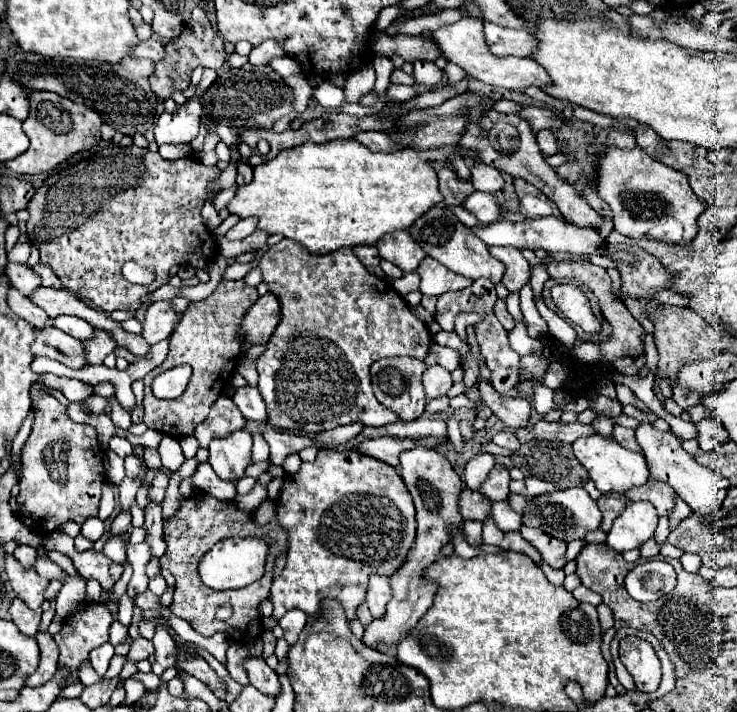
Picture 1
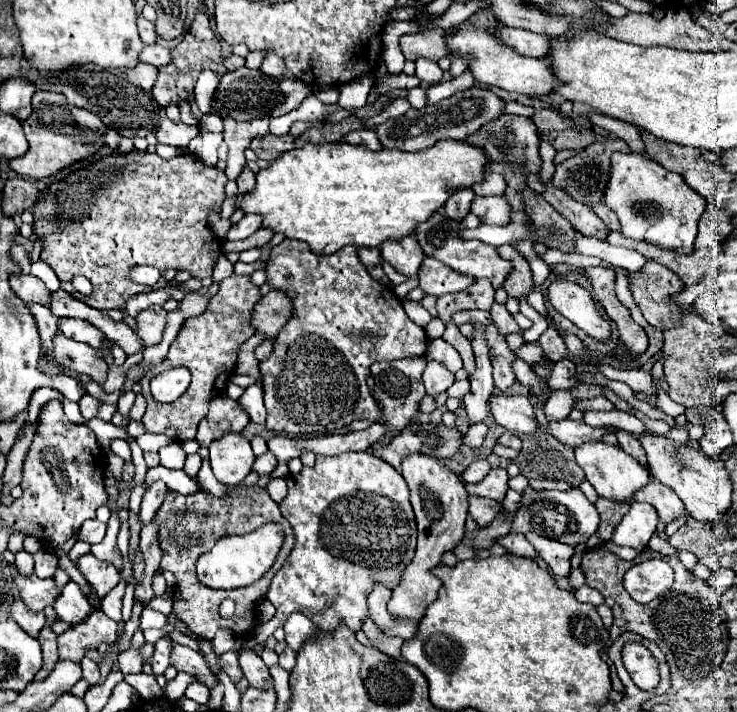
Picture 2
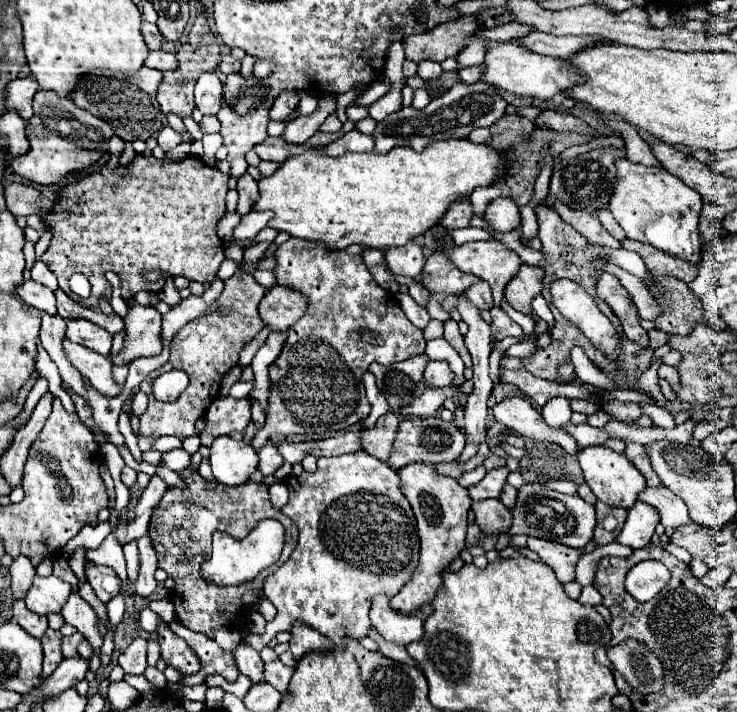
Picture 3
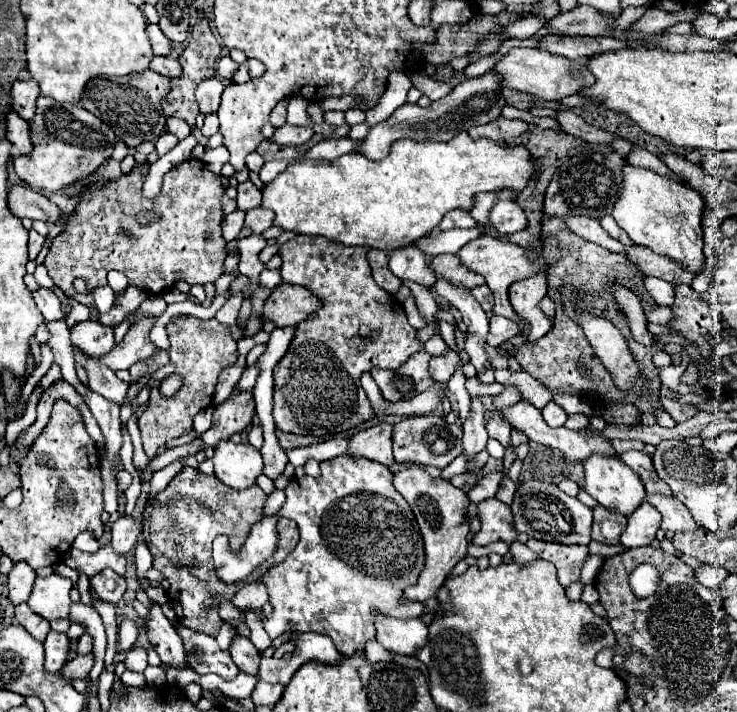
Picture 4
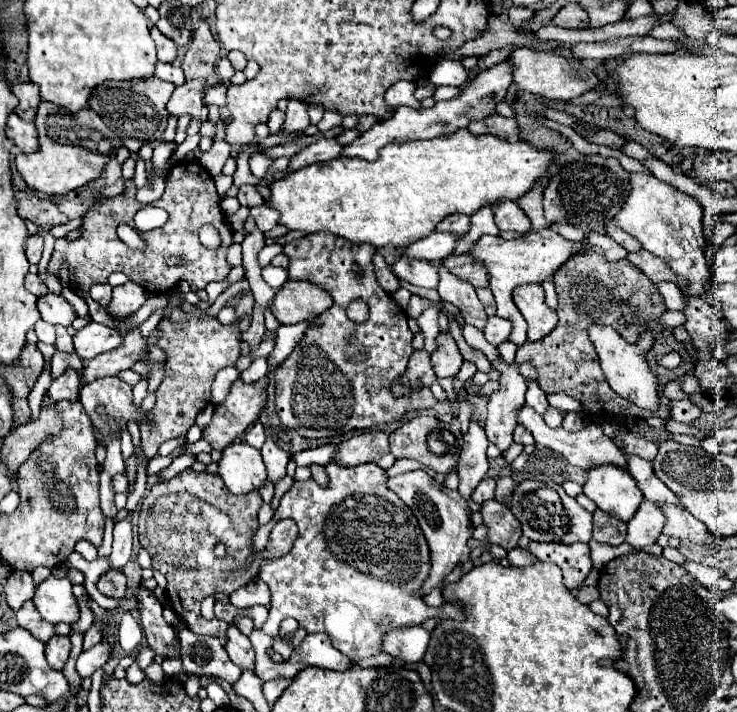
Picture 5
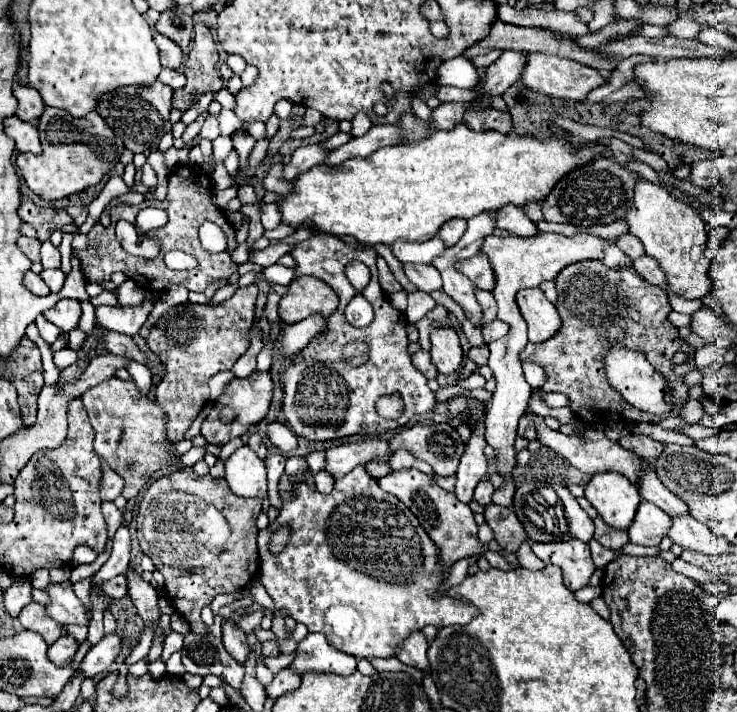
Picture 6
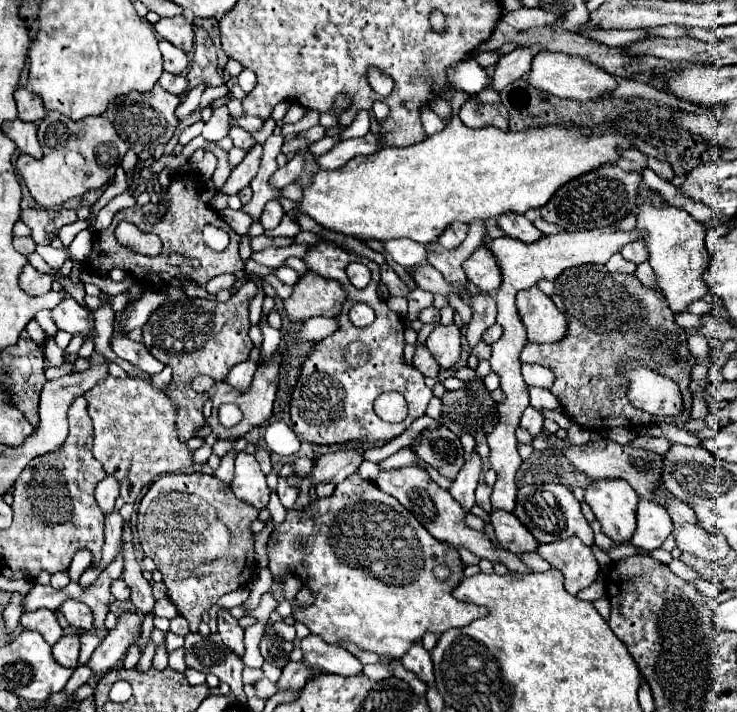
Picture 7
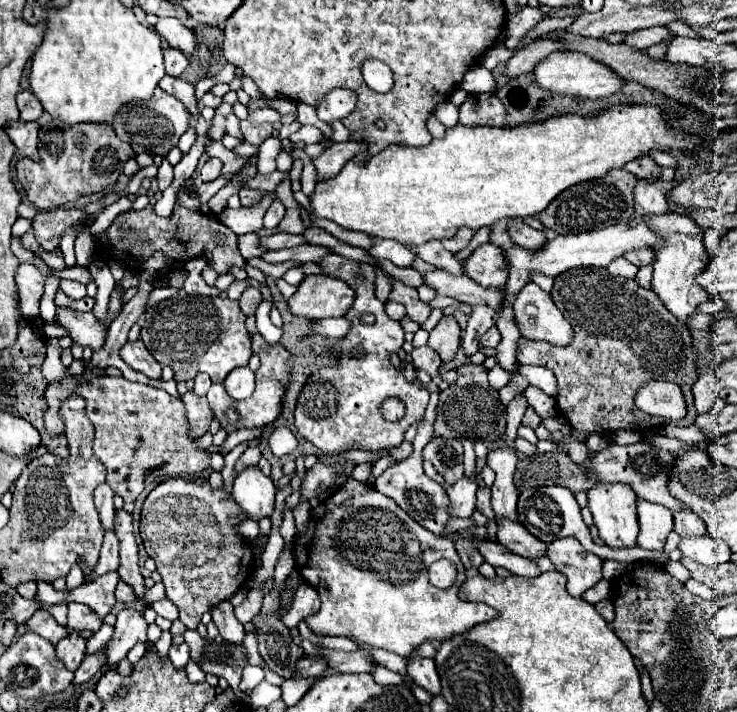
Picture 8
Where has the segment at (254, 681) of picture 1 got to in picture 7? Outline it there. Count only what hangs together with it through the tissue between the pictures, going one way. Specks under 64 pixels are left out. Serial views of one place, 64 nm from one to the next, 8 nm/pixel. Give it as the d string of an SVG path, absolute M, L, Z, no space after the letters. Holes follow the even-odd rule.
M222 608L218 612L218 630L220 630L218 634L224 640L224 644L232 652L236 652L238 656L242 656L244 654L244 630L238 624L238 620L232 618L230 610L226 610L226 608Z

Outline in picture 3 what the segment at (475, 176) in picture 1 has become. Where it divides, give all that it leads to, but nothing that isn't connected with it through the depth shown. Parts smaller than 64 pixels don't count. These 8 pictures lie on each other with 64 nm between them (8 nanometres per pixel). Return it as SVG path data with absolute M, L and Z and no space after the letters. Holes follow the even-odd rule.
M496 182L496 184L488 186L488 188L476 188L476 192L472 192L472 196L470 196L474 216L484 216L486 206L498 196L500 196L500 182Z

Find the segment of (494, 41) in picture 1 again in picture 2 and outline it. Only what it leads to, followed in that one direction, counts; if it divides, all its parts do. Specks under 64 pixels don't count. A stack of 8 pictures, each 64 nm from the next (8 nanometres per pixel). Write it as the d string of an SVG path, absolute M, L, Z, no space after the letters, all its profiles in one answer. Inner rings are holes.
M498 26L498 34L504 44L516 48L524 56L534 56L542 58L552 52L552 42L554 38L548 34L536 34L528 30L518 30L518 28L508 28L508 26Z

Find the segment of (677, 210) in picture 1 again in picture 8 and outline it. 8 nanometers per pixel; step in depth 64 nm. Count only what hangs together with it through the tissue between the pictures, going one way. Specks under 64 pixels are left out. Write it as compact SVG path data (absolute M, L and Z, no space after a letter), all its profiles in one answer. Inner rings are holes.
M654 214L650 216L650 226L662 236L662 248L656 250L654 276L652 276L652 290L658 294L662 304L682 322L686 322L702 302L708 302L708 292L696 284L696 276L702 274L708 262L708 252L702 244L704 232L686 216L680 214Z

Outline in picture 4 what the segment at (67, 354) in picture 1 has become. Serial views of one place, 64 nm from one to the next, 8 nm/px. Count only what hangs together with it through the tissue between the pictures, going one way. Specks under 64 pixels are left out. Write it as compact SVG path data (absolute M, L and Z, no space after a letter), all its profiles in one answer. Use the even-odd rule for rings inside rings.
M74 347L74 359L85 368L88 375L87 385L91 390L110 402L116 402L118 406L126 402L128 384L118 380L110 368L104 368L100 358L90 358Z

